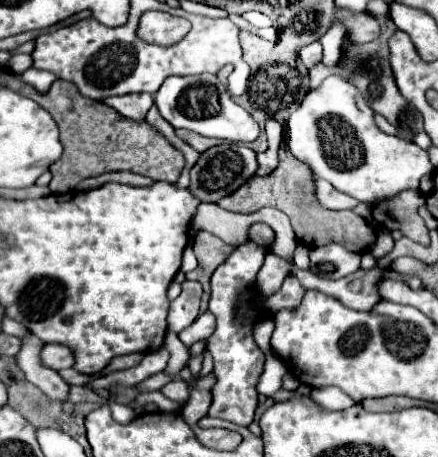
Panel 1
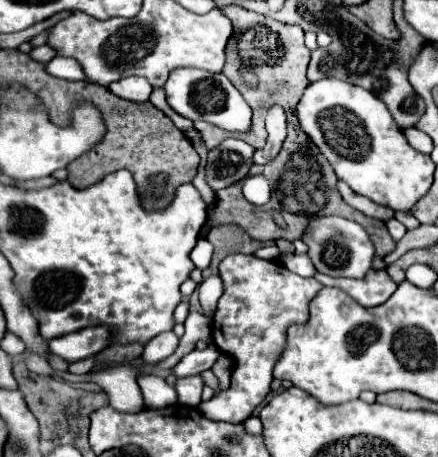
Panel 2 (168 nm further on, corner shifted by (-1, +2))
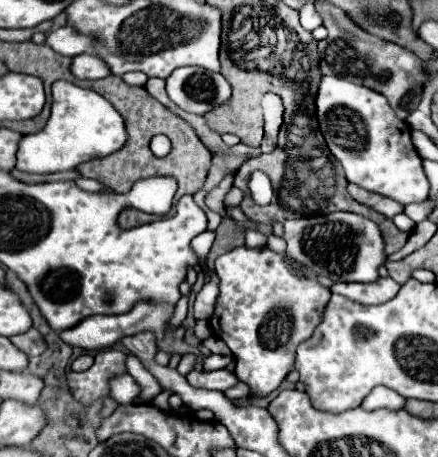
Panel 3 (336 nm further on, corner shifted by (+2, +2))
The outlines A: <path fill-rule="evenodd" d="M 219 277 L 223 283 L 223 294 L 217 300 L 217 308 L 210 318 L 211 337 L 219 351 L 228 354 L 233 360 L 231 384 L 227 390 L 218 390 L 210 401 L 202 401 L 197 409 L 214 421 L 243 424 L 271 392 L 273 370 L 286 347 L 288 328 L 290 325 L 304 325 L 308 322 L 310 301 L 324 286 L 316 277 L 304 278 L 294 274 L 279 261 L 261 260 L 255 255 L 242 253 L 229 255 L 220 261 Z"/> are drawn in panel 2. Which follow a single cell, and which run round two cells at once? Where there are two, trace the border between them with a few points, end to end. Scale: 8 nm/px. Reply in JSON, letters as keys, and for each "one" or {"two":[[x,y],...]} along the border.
{"A":"one"}

